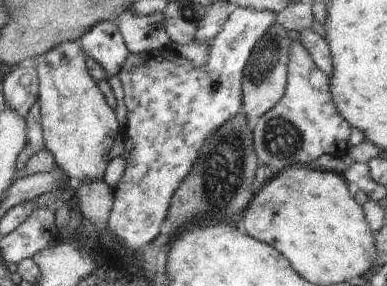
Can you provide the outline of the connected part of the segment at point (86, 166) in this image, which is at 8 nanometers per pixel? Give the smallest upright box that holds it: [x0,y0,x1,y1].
[35,41,120,184]

